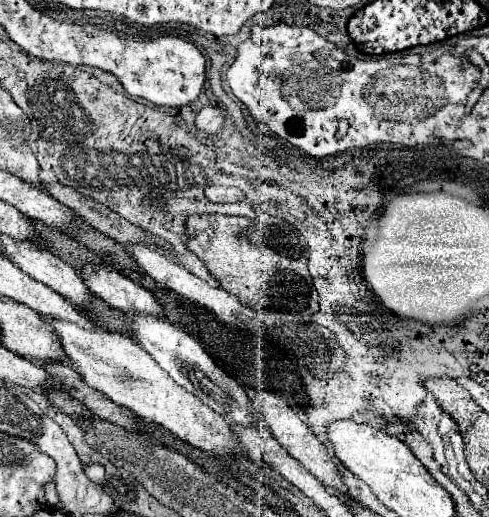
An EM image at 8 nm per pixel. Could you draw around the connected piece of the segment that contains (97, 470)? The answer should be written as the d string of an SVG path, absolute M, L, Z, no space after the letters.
M101 464L85 466L85 474L87 474L89 480L93 480L95 484L103 484L103 482L105 482L105 468L103 468Z

